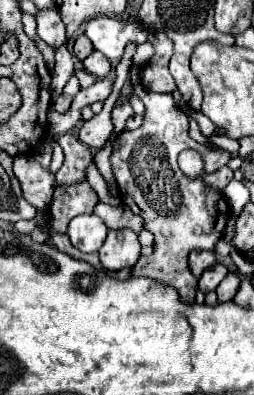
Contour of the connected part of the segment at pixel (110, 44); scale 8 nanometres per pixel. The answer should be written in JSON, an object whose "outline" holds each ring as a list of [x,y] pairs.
{"outline":[[[96,17],[88,21],[86,37],[90,37],[96,51],[104,53],[110,61],[120,61],[128,43],[144,43],[148,31],[140,23],[118,21],[112,17]]]}

